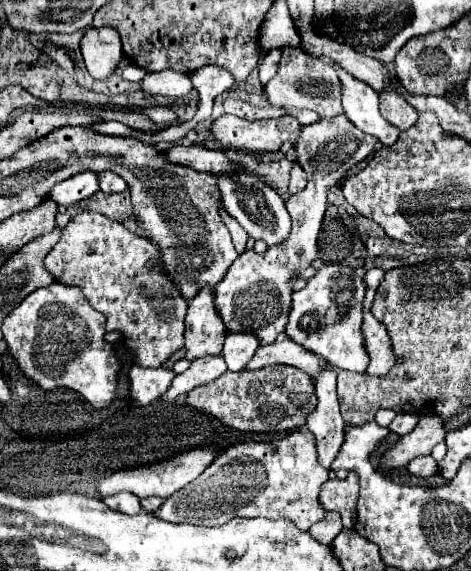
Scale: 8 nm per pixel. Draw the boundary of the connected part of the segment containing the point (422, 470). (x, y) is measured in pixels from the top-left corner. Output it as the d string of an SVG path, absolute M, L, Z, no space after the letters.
M431 454L427 456L417 456L415 460L411 460L407 464L407 470L413 474L413 476L419 476L419 478L431 478L437 474L437 462Z

